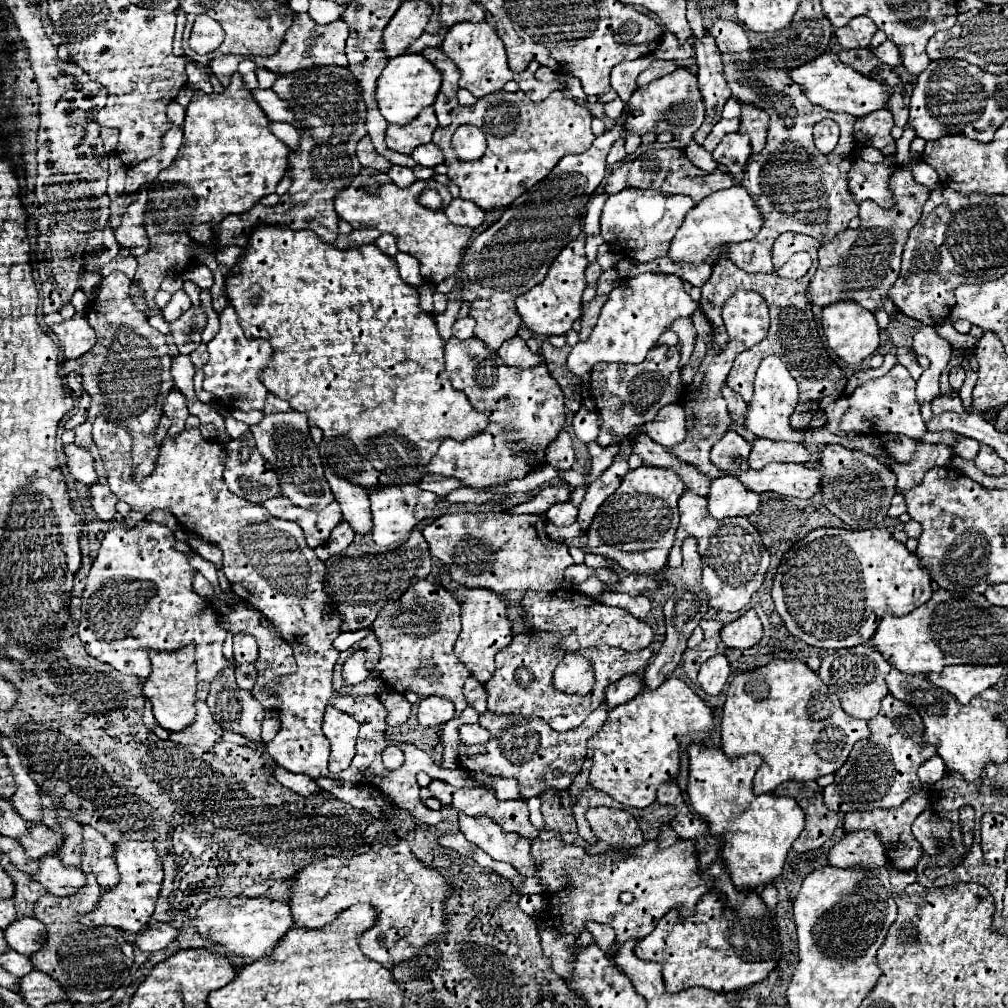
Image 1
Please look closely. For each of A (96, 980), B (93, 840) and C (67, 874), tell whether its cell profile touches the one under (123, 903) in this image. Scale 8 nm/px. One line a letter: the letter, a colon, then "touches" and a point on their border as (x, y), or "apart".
A: touches (98, 925)
B: touches (117, 869)
C: apart

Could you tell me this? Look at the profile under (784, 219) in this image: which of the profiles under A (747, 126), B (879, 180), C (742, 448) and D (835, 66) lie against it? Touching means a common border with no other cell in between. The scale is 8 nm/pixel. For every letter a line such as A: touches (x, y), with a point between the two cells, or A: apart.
A: touches (768, 122)
B: touches (848, 182)
C: apart
D: touches (817, 104)

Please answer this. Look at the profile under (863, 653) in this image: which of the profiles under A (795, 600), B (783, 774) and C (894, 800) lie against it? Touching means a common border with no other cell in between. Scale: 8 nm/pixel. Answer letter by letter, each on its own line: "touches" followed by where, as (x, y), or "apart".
A: touches (849, 647)
B: touches (838, 699)
C: touches (880, 708)

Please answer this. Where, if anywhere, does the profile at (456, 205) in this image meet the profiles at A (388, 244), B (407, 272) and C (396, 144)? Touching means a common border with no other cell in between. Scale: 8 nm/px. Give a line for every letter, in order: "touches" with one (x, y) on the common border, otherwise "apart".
A: apart
B: apart
C: apart

